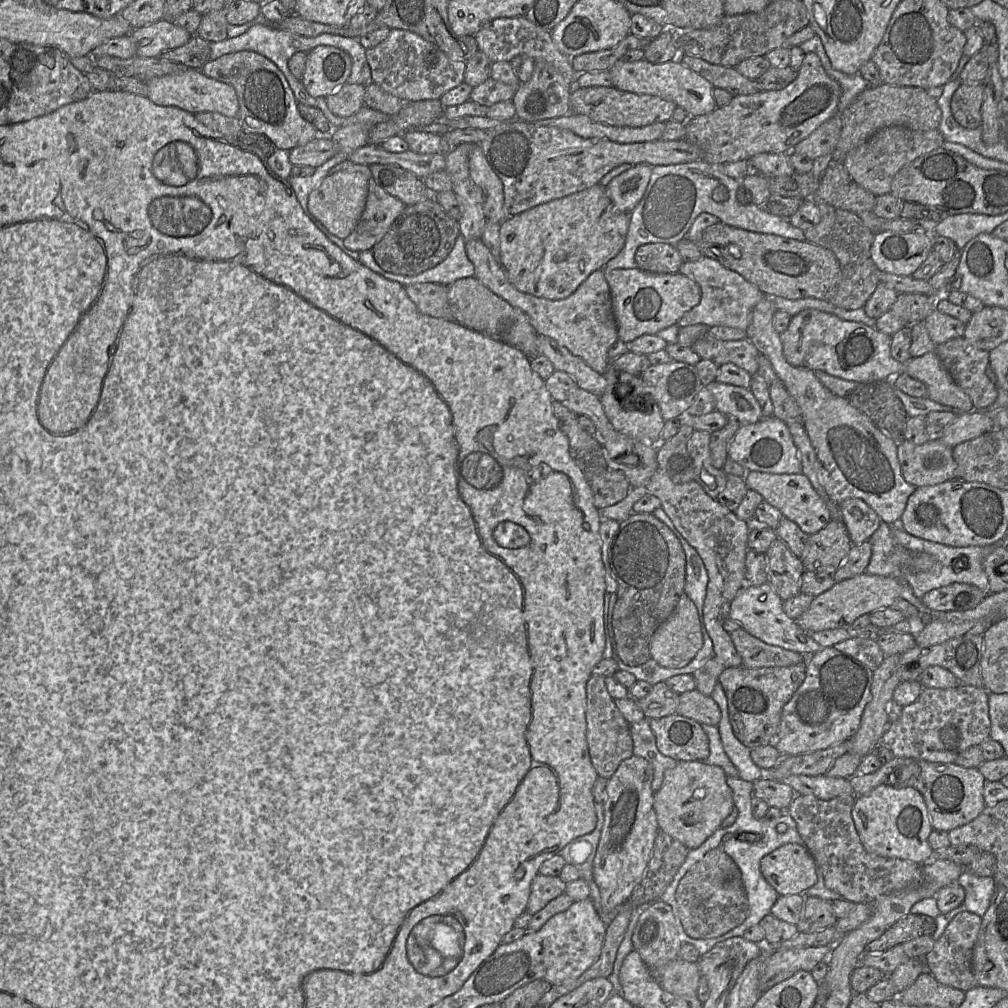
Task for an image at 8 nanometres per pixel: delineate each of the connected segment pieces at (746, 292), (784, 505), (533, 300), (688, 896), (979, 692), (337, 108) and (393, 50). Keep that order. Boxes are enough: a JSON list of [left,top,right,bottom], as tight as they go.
[[677,256,765,331],[744,471,834,535],[465,239,619,374],[675,848,749,939],[880,684,989,763],[325,83,366,117],[365,29,466,103]]

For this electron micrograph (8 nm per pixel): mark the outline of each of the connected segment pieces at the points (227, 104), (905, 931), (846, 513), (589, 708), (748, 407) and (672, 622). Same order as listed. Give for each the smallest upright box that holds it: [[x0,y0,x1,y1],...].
[[146,68,239,117],[865,913,935,953],[838,498,882,545],[586,676,633,779],[706,381,762,424],[651,594,703,668]]

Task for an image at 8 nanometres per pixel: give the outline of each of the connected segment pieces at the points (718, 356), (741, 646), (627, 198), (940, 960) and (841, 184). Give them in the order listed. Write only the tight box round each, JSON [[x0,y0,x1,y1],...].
[[691,332,760,375],[730,627,806,668],[605,164,652,213],[924,912,982,992],[815,161,876,214]]

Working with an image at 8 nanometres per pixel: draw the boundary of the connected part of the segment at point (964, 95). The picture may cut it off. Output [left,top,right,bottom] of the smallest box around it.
[950,84,984,129]

